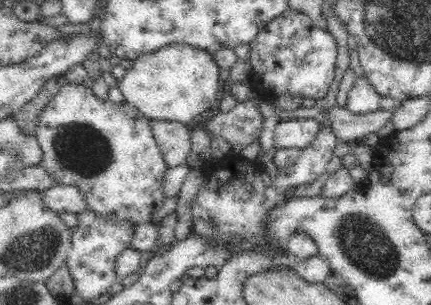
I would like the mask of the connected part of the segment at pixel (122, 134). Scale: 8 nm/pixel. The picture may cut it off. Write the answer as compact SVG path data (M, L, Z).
M68 81L40 111L35 134L42 149L38 166L54 177L54 184L75 186L86 196L86 210L94 211L116 225L125 224L134 234L139 224L152 222L158 206L161 207L168 197L163 189L167 164L150 123L151 120L136 107L124 101L113 103L108 98L101 99L94 95L90 86Z

